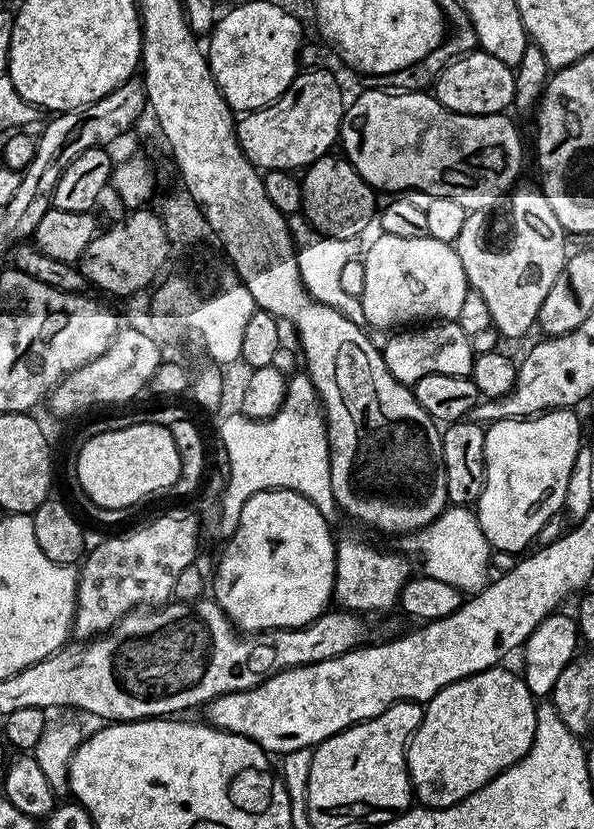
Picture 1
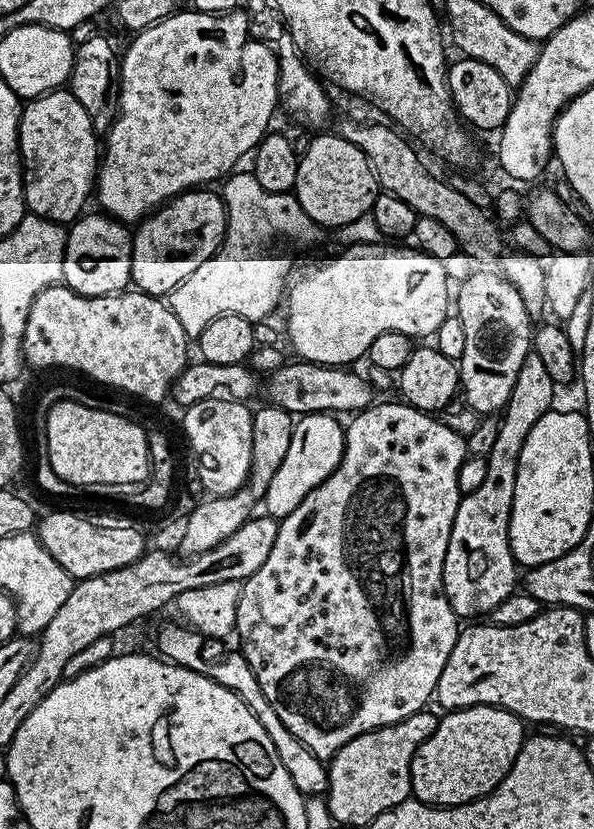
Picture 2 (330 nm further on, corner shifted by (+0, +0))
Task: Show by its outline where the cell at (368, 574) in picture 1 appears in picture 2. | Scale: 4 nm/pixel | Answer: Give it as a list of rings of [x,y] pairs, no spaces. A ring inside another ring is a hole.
[[[373,402],[355,413],[349,419],[352,421],[347,421],[344,453],[334,474],[310,490],[300,505],[285,520],[279,521],[280,529],[266,562],[262,562],[262,566],[258,566],[258,570],[254,570],[254,574],[240,586],[235,631],[235,635],[240,636],[239,651],[243,652],[246,662],[250,662],[262,694],[266,694],[266,702],[274,706],[286,730],[290,730],[298,742],[305,744],[318,759],[325,762],[331,761],[335,752],[342,750],[346,742],[358,738],[358,734],[402,722],[410,718],[410,714],[425,711],[436,690],[436,676],[424,675],[431,670],[432,664],[433,668],[439,665],[448,652],[454,650],[454,642],[460,635],[458,617],[444,596],[444,551],[450,542],[454,514],[460,505],[462,493],[458,486],[458,470],[468,456],[468,446],[465,437],[459,436],[450,425],[443,424],[440,418],[418,410],[407,402],[399,403]],[[320,668],[328,672],[328,676],[320,676]]]

